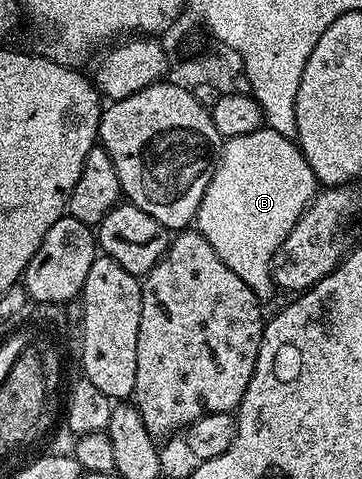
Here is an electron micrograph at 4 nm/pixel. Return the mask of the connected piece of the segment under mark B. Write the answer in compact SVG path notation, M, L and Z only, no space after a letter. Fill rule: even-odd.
M262 125L255 133L243 133L243 137L224 140L221 154L217 160L217 168L213 171L211 185L207 185L207 193L203 193L201 208L197 210L195 220L196 230L200 231L211 247L235 273L235 277L243 280L257 298L265 301L272 291L275 291L273 281L273 258L283 245L287 233L295 229L299 217L313 202L319 184L311 165L303 157L300 147L294 140L283 137L283 133L275 133L269 127Z

